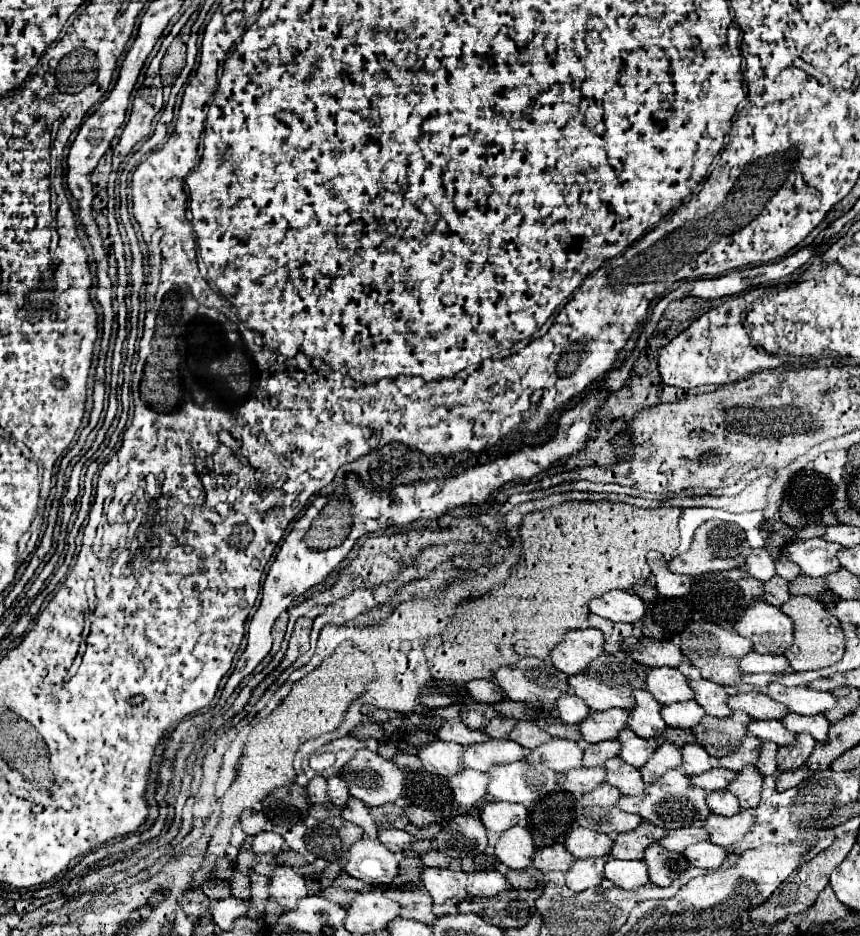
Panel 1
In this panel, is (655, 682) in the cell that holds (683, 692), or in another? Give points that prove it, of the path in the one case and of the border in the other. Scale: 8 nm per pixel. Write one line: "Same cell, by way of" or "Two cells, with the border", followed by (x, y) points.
Same cell, by way of (669, 683)

